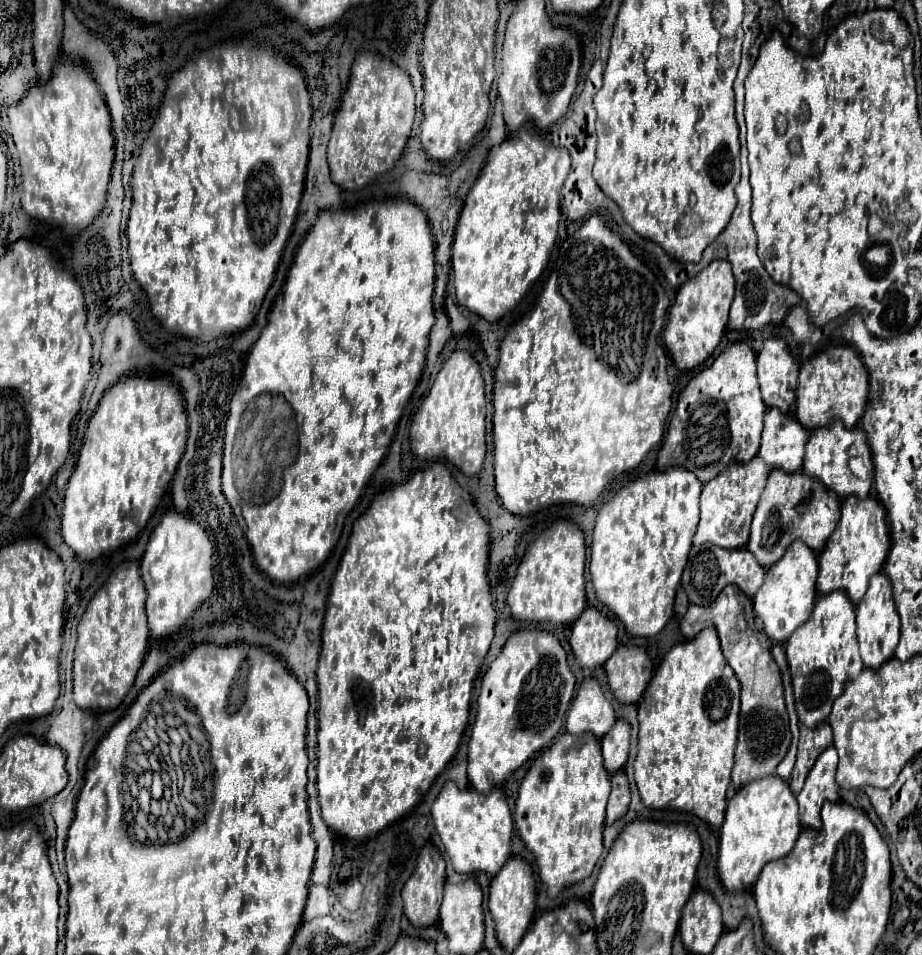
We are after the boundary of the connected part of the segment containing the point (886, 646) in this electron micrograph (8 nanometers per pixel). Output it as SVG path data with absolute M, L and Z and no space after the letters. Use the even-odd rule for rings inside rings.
M876 573L870 577L868 591L864 599L856 605L856 625L858 625L858 643L860 655L866 667L878 669L886 659L894 657L898 639L900 639L900 617L892 599L892 583L884 573Z

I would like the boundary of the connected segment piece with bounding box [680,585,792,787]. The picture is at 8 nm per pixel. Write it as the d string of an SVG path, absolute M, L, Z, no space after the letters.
M728 585L718 599L710 605L712 615L702 617L702 613L696 615L696 605L690 605L686 615L680 619L680 631L692 639L698 635L698 627L704 627L706 623L716 625L720 633L720 643L726 661L734 669L736 677L742 685L742 705L740 705L740 737L736 747L736 761L732 769L732 783L734 787L740 787L748 781L762 779L766 775L772 775L776 765L782 761L782 757L788 751L790 745L790 727L788 727L788 713L784 703L784 687L780 669L774 663L770 655L772 641L764 635L762 629L756 627L756 615L752 611L752 599L746 597L736 585Z

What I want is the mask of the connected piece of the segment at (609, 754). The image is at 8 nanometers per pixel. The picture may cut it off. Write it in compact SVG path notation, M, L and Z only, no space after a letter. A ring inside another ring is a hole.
M618 719L614 727L602 737L602 757L608 773L614 773L624 767L630 747L630 725L624 719Z

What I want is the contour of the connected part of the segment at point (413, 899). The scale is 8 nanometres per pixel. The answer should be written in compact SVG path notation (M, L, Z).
M428 843L420 849L416 869L402 887L404 913L412 925L428 927L438 921L444 881L444 859L436 847Z

